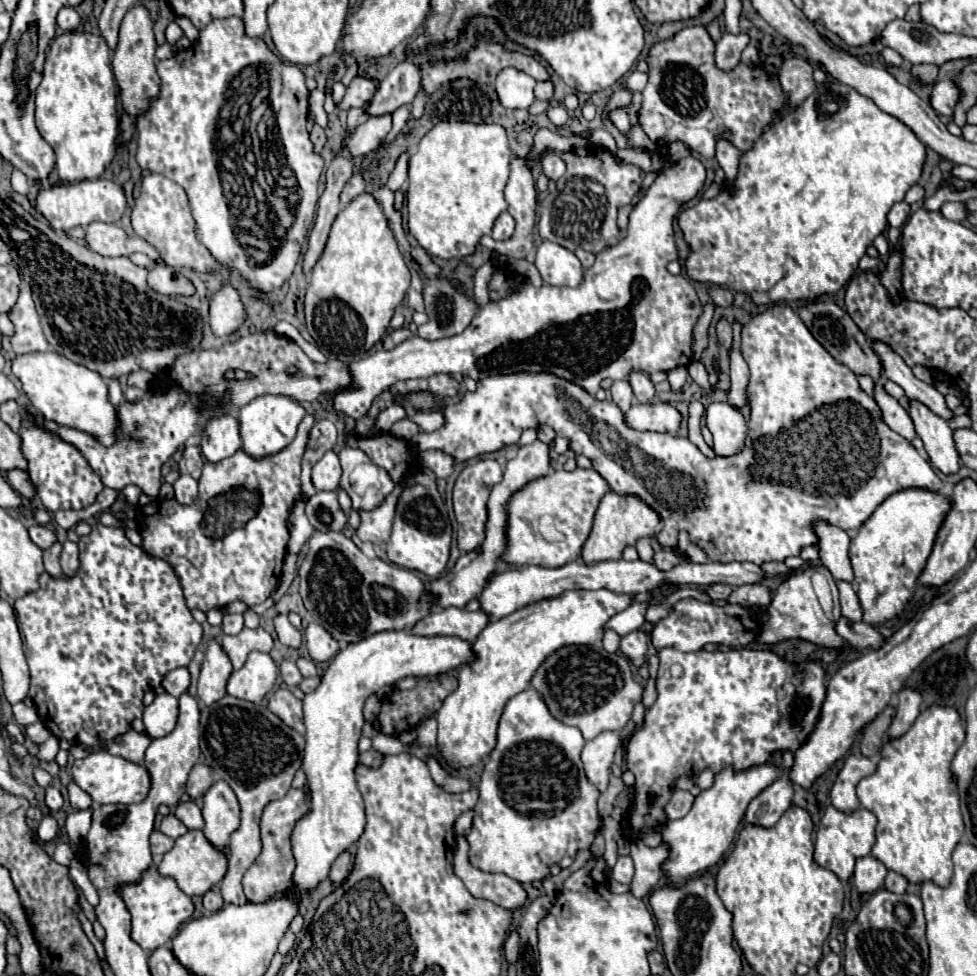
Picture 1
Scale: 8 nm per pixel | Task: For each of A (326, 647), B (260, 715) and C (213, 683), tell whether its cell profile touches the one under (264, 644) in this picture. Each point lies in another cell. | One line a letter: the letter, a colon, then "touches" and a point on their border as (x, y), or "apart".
A: apart
B: apart
C: touches (225, 653)

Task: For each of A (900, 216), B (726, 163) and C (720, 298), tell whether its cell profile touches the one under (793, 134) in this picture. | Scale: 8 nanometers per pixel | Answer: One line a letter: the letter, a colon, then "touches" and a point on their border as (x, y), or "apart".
A: touches (889, 211)
B: touches (736, 176)
C: touches (722, 286)

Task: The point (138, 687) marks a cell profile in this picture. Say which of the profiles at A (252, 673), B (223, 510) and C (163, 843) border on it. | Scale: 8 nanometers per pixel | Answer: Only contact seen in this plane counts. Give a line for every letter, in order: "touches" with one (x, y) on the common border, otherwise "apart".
A: apart
B: touches (171, 570)
C: apart

